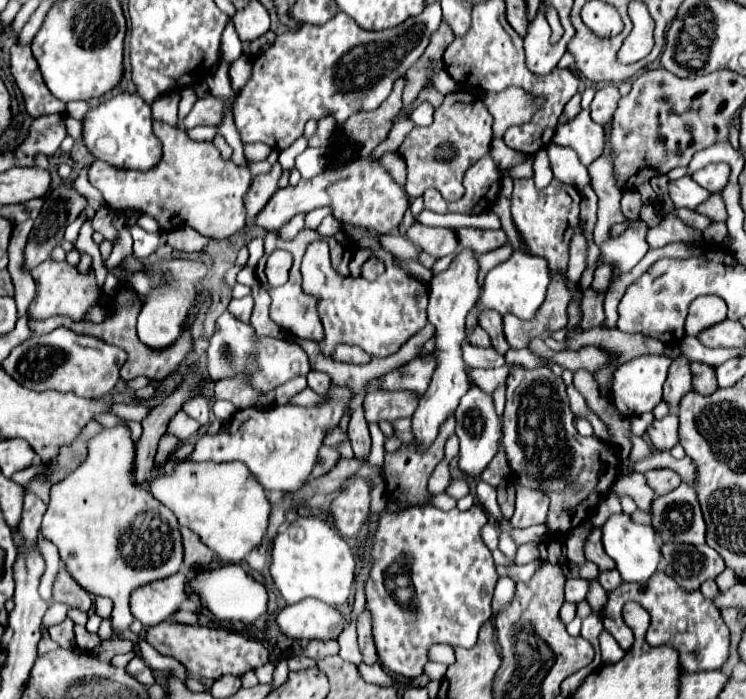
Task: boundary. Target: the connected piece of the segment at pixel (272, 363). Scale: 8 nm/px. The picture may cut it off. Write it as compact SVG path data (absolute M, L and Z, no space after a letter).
M225 311L219 319L217 319L217 327L213 337L209 339L209 349L207 349L207 373L213 381L225 379L225 377L233 377L233 375L243 375L245 371L249 371L251 367L257 367L255 371L249 373L249 385L259 391L271 391L287 381L291 381L293 377L299 375L307 375L311 371L309 367L309 359L307 353L285 339L273 339L273 337L257 337L253 327L249 323L241 323L239 319L231 317L229 311Z

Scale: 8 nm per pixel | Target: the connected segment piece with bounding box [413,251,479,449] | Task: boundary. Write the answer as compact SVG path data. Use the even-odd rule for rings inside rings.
M457 253L451 267L429 281L429 323L435 325L435 359L437 367L433 371L427 393L419 399L419 407L413 415L413 433L415 441L425 449L435 441L439 433L439 425L457 409L459 397L467 393L471 387L467 377L467 365L461 355L461 345L465 341L465 317L473 309L479 299L479 283L477 283L477 261L473 253Z

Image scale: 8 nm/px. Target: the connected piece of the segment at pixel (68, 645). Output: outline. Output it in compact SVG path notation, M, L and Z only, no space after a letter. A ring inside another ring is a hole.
M65 619L63 623L59 623L59 625L53 625L51 629L49 629L49 633L51 633L51 639L53 641L57 641L63 649L73 649L75 647L75 633L73 633L73 621L71 619Z

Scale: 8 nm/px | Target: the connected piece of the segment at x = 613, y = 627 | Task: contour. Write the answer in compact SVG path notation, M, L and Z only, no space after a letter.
M663 571L655 573L647 585L635 585L635 583L623 583L619 589L609 593L609 601L605 609L601 611L601 619L605 629L617 639L617 643L629 651L635 637L633 631L623 623L621 609L627 601L637 601L643 605L651 615L651 627L647 631L647 643L649 645L671 645L681 655L681 667L687 673L699 673L699 671L713 671L721 669L725 661L729 659L729 629L721 617L721 611L713 605L713 601L705 599L701 593L683 593L679 585L671 577L667 577Z

